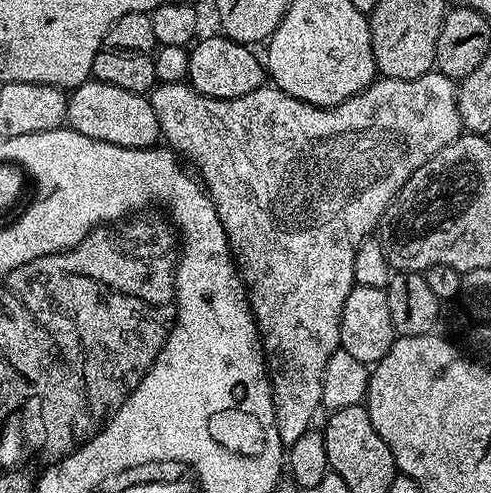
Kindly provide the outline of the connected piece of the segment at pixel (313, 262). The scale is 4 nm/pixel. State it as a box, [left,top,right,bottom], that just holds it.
[149,71,464,447]

